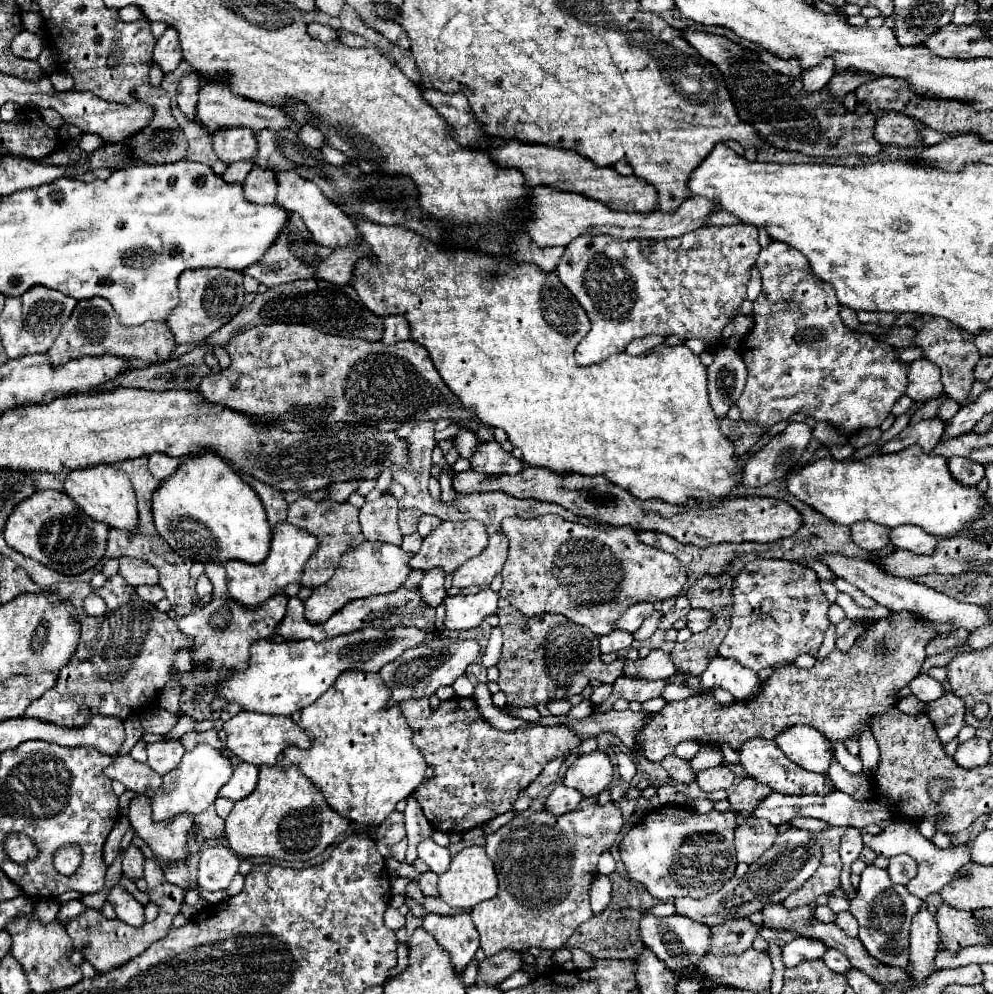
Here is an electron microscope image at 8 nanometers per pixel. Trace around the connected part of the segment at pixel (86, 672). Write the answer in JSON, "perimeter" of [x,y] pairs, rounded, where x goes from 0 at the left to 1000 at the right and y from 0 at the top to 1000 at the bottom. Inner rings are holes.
{"perimeter":[[[122,578],[110,580],[102,593],[94,593],[90,587],[57,587],[57,589],[45,591],[43,595],[51,607],[63,607],[69,603],[69,607],[76,611],[80,627],[82,627],[82,643],[80,643],[76,661],[72,661],[69,669],[65,669],[59,675],[55,691],[49,693],[47,697],[43,697],[37,705],[33,705],[25,713],[23,721],[33,721],[33,723],[39,723],[45,727],[55,727],[59,731],[84,731],[90,727],[90,723],[94,719],[118,721],[118,723],[126,725],[134,719],[142,719],[140,715],[148,715],[148,713],[156,711],[156,707],[160,703],[158,699],[166,691],[168,681],[172,677],[170,673],[176,667],[176,655],[190,651],[190,641],[180,635],[180,631],[176,629],[176,623],[168,621],[168,617],[158,615],[156,611],[152,611],[152,607],[142,607],[142,601],[136,597],[136,593],[132,589],[126,587],[126,582]],[[94,595],[98,599],[102,599],[108,607],[108,617],[104,621],[90,621],[84,615],[84,603]]]}

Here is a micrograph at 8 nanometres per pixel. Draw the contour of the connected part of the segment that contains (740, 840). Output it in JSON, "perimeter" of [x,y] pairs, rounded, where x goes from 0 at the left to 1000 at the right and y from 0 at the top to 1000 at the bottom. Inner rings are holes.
{"perimeter":[[[756,822],[752,830],[744,830],[740,836],[740,854],[744,868],[760,868],[778,848],[782,842],[782,834],[766,824]]]}

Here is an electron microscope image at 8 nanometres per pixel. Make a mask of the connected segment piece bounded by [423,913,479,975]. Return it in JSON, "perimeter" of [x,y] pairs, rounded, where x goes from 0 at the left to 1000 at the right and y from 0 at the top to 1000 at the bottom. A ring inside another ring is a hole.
{"perimeter":[[[434,919],[426,925],[426,935],[436,941],[438,947],[452,959],[458,979],[464,981],[482,955],[482,941],[474,931],[474,923],[470,919],[456,923]]]}

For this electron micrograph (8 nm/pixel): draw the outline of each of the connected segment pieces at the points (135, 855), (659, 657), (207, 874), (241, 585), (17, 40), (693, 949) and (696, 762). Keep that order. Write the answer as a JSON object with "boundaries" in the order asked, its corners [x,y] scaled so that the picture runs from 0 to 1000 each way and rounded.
{"boundaries":[[[[132,850],[124,860],[124,880],[130,882],[132,886],[138,886],[140,882],[144,882],[144,866],[146,866],[144,858],[136,850]]],[[[666,653],[656,655],[654,661],[650,663],[641,663],[641,665],[629,663],[629,679],[641,679],[648,683],[674,683],[680,677],[682,673],[676,661]]],[[[198,836],[198,846],[202,850],[202,866],[200,866],[200,882],[198,890],[208,896],[229,894],[235,882],[241,876],[241,864],[227,852],[206,852],[202,838]]],[[[281,526],[275,532],[273,554],[271,554],[271,558],[265,566],[261,566],[261,568],[251,568],[251,566],[245,566],[245,564],[227,566],[231,599],[247,611],[261,611],[269,603],[283,597],[283,593],[287,593],[287,589],[303,582],[305,568],[309,566],[311,558],[317,556],[319,548],[321,546],[317,544],[317,540],[313,540],[313,536],[305,536],[305,532],[297,532],[291,526]]],[[[21,31],[13,37],[11,41],[11,51],[21,57],[21,59],[37,59],[39,53],[43,51],[45,41],[41,39],[41,35],[37,33],[29,33],[29,31]]],[[[648,919],[644,927],[644,943],[654,955],[670,967],[674,975],[680,975],[680,981],[686,977],[700,975],[704,965],[710,961],[714,951],[714,933],[704,931],[688,921],[676,921],[676,923],[660,923],[656,919]]],[[[706,752],[706,756],[696,764],[696,772],[700,776],[706,776],[706,774],[714,774],[714,772],[726,770],[728,758],[726,758],[726,754],[724,756],[722,754],[724,752]]]]}

